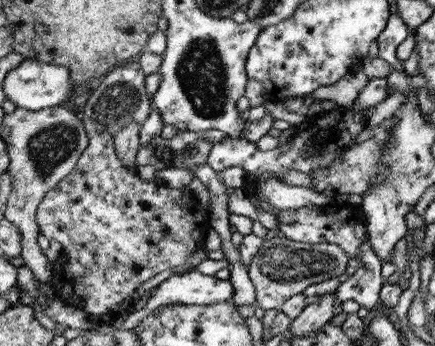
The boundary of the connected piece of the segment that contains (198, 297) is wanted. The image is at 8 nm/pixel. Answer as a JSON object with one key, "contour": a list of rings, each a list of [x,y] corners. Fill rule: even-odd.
{"contour":[[[193,271],[185,275],[176,274],[169,279],[165,279],[159,287],[155,287],[151,294],[151,297],[147,299],[145,307],[138,310],[133,310],[132,313],[128,314],[128,318],[121,326],[123,330],[131,330],[136,328],[141,321],[149,314],[153,313],[160,305],[169,303],[189,304],[189,305],[215,305],[215,303],[233,303],[233,284],[229,278],[227,280],[221,280],[211,275],[203,275],[199,271]]]}

